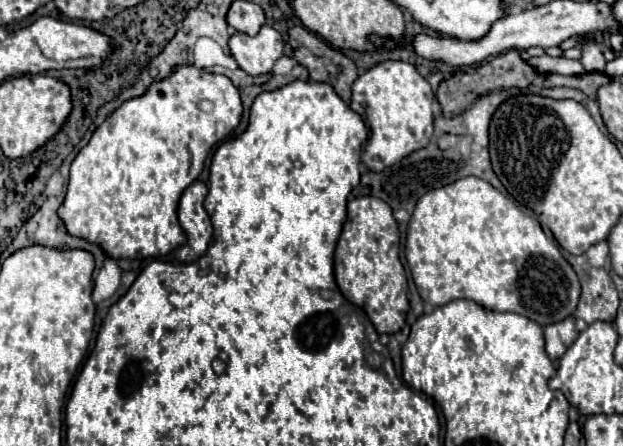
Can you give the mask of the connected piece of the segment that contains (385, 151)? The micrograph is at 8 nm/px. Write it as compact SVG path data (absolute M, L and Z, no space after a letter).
M384 61L378 63L376 67L372 67L370 71L366 71L364 75L360 75L354 85L352 85L352 101L350 107L352 111L356 111L358 115L364 117L364 121L370 127L370 137L364 145L364 153L362 153L362 163L370 169L370 171L384 171L386 167L392 167L396 163L400 163L404 157L408 157L410 153L422 149L428 145L430 137L432 137L432 103L434 103L434 91L428 85L428 81L416 71L414 65L404 63L404 61Z

